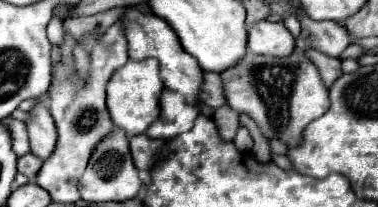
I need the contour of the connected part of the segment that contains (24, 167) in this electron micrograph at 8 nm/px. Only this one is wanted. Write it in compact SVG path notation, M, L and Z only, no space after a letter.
M33 154L21 156L21 158L19 158L19 162L17 162L19 172L21 172L21 174L25 174L31 182L35 182L35 178L37 178L37 170L41 170L41 166L43 166L43 160L41 160L41 158L37 158L37 156L33 156Z

